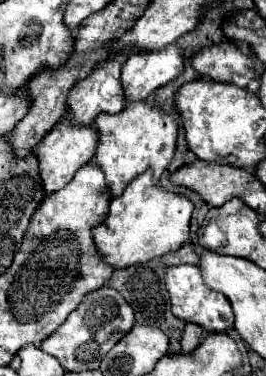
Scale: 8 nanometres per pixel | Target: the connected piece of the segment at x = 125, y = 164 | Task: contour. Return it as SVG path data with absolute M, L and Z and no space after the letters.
M131 101L117 115L101 113L93 125L97 129L99 143L95 149L93 163L105 173L105 183L111 197L119 197L125 187L147 169L153 169L153 181L159 181L161 173L173 159L177 123L173 121L173 117L157 109L151 101Z

